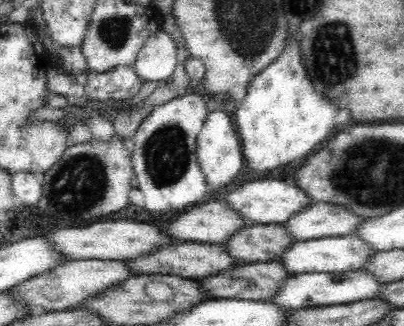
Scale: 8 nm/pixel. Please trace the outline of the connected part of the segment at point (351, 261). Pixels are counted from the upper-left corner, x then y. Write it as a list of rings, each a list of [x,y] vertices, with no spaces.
[[[352,233],[342,237],[323,237],[309,239],[308,241],[295,240],[289,246],[278,259],[287,275],[296,275],[302,272],[332,273],[363,269],[363,265],[369,257],[376,255],[376,251],[372,251],[367,243],[363,243],[361,239],[356,238],[356,235]]]

